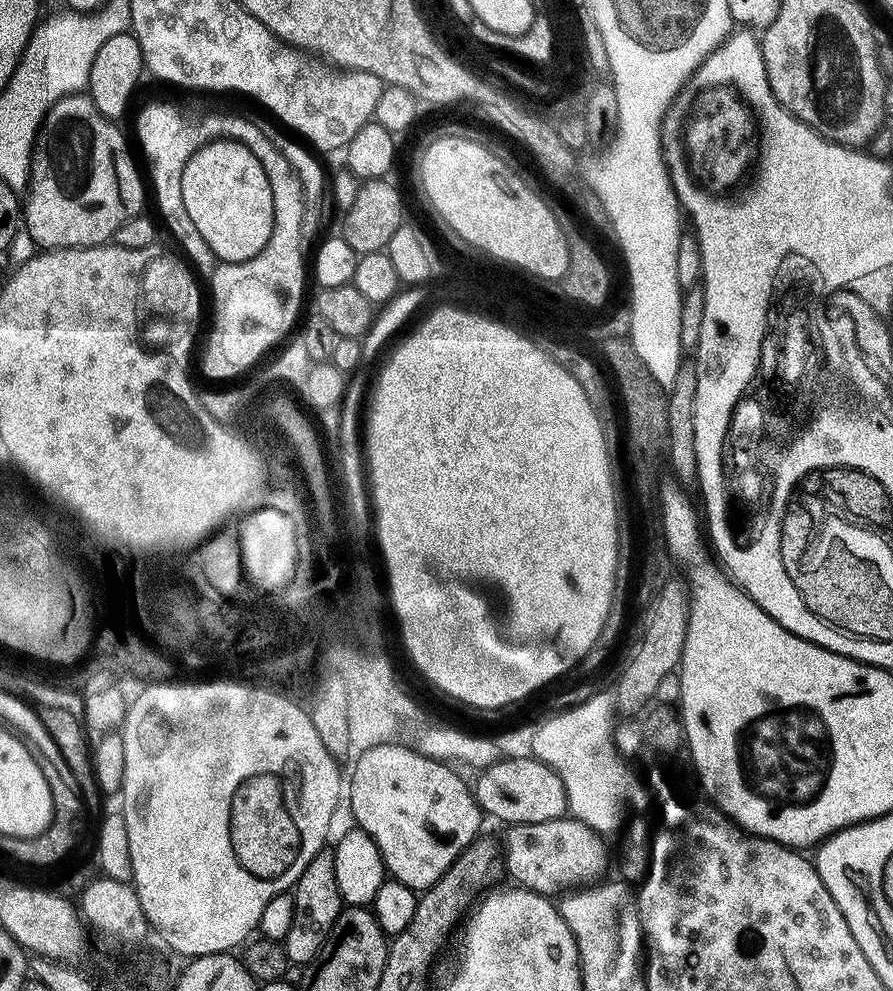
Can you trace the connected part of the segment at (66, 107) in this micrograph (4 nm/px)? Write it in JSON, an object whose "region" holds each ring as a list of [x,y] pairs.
{"region":[[[77,94],[75,96],[63,96],[58,103],[49,110],[42,126],[36,135],[36,144],[32,147],[32,167],[28,171],[28,186],[26,195],[22,200],[22,228],[28,237],[41,249],[53,248],[93,248],[95,244],[109,243],[115,237],[116,231],[132,216],[141,215],[145,211],[144,196],[146,200],[146,184],[140,181],[140,172],[128,153],[128,144],[120,133],[119,123],[113,122],[109,117],[100,113],[98,106],[92,101],[91,95]]]}

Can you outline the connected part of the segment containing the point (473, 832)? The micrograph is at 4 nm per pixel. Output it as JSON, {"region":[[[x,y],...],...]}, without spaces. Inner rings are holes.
{"region":[[[397,742],[393,744],[386,744],[380,746],[374,746],[373,749],[367,750],[361,755],[357,765],[350,768],[350,774],[352,774],[352,785],[347,785],[346,788],[346,804],[352,807],[352,816],[355,827],[361,828],[366,834],[370,834],[370,838],[374,838],[374,842],[378,846],[378,850],[382,854],[384,859],[384,866],[387,875],[391,879],[402,882],[406,886],[415,888],[417,890],[427,890],[434,887],[442,878],[442,874],[446,874],[446,870],[456,861],[457,856],[476,839],[478,833],[481,831],[480,818],[482,819],[482,811],[473,796],[473,789],[455,772],[455,767],[449,766],[442,760],[432,760],[428,756],[424,756],[423,753],[417,751],[415,747],[410,746],[407,748],[407,743]]]}

